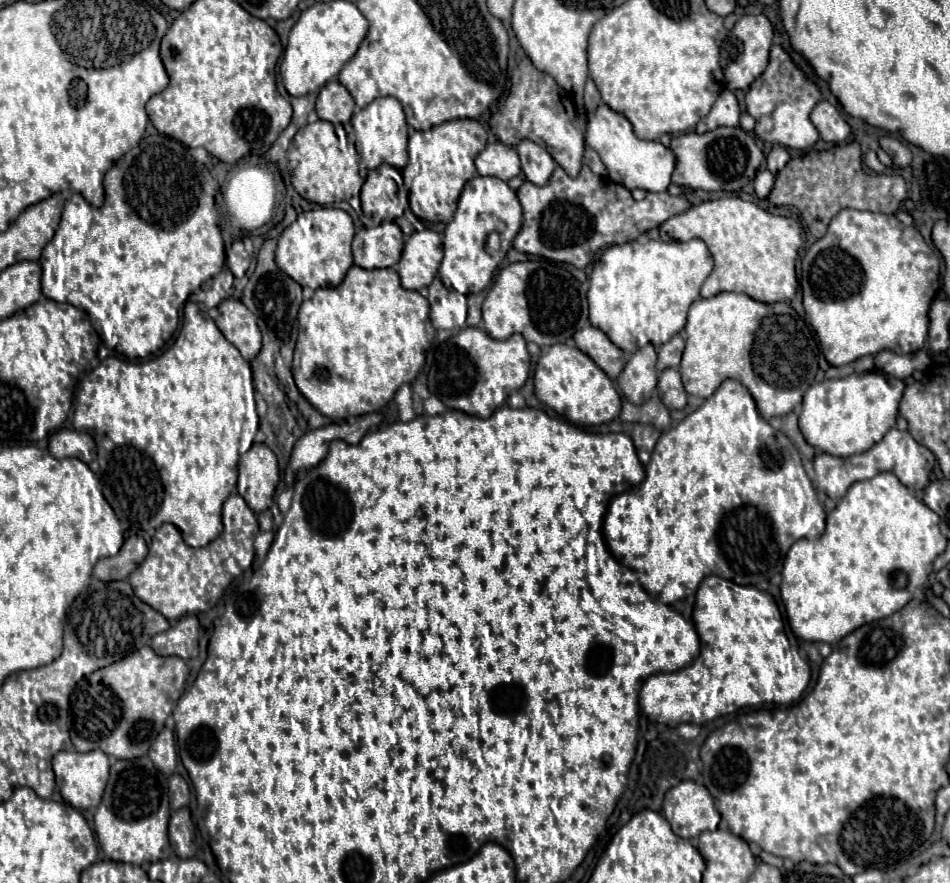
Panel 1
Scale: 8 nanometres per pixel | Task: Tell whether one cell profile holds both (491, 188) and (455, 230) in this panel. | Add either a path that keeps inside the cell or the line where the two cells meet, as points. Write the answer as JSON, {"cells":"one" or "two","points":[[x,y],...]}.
{"cells":"one","points":[[483,209],[474,205],[464,227]]}

